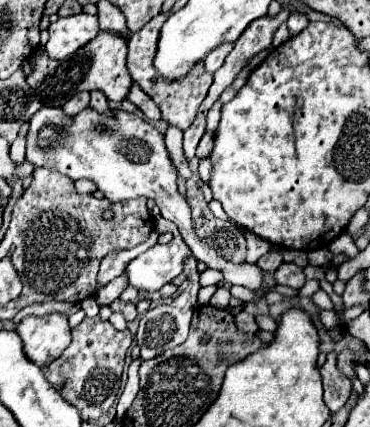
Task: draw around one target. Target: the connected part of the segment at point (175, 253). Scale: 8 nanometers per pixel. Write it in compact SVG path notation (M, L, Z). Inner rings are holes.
M159 214L154 217L154 227L158 232L171 232L173 239L167 245L157 243L127 265L129 285L139 291L157 291L165 283L171 283L183 273L183 265L191 253L173 222Z

